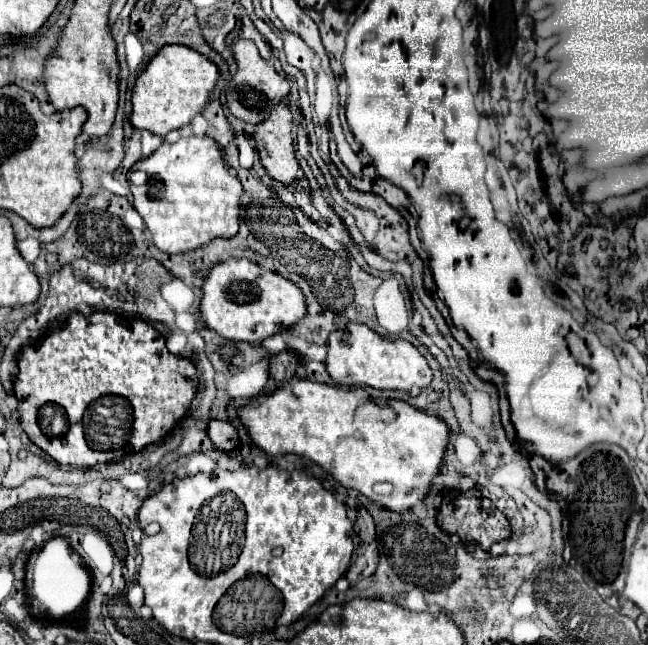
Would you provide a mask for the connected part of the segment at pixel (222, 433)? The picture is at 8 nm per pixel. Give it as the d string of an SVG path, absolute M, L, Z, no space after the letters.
M213 419L213 421L209 421L207 433L209 433L209 437L211 437L211 441L215 443L217 449L227 451L227 453L239 449L239 433L231 423Z

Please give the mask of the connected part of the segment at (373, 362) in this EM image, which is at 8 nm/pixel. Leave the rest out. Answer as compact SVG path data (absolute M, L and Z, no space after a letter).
M347 325L333 331L327 343L327 373L339 385L369 385L375 389L397 389L405 393L419 393L433 381L433 371L419 349L405 339L385 339L367 325Z

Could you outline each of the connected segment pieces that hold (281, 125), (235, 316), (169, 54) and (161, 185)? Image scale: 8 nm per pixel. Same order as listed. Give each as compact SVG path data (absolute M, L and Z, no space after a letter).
M277 103L273 115L269 115L265 123L259 123L253 133L263 167L275 181L283 185L295 183L301 175L301 165L295 157L295 141L291 137L291 131L291 111L285 103Z
M229 259L229 261L217 263L209 271L209 275L205 277L205 281L203 281L201 321L209 329L213 329L215 333L219 333L225 339L247 341L247 343L259 345L261 341L265 341L267 337L273 337L281 329L293 327L305 315L307 315L307 303L305 303L305 295L301 293L301 289L295 283L291 283L289 279L283 279L279 273L267 271L267 269L263 269L261 265L257 265L253 261L247 261L247 259Z
M163 47L145 71L137 77L133 87L133 113L129 117L135 129L147 129L155 135L165 137L169 131L177 131L191 123L197 113L209 105L209 97L221 77L219 67L205 59L205 55L193 51L191 47Z
M181 137L175 143L165 141L153 155L141 159L135 165L135 171L145 173L145 183L131 183L133 207L139 211L147 229L153 235L153 243L165 253L187 253L195 251L215 239L235 237L241 225L241 195L243 185L237 177L229 173L229 165L223 157L223 149L211 137Z

